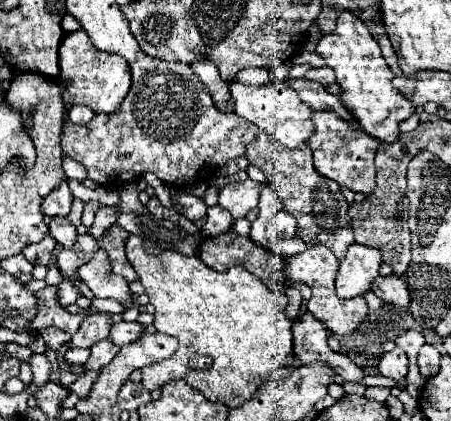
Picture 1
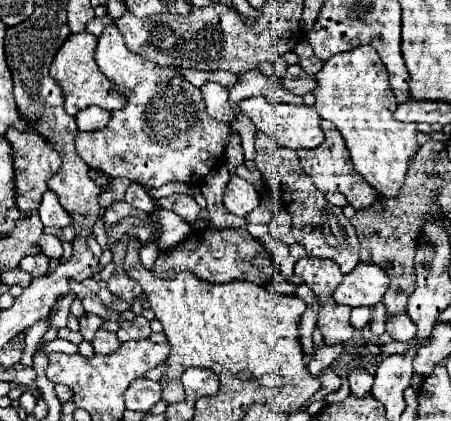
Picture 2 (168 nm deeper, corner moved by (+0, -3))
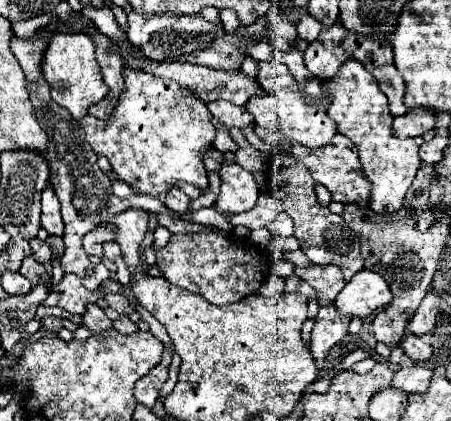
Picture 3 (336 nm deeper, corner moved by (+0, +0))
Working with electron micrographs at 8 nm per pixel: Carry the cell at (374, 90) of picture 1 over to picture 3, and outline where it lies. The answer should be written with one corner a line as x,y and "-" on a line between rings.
355,59
343,63
339,75
331,81
325,81
321,89
333,93
333,103
327,109
327,115
337,123
337,131
349,137
353,145
359,149
363,177
371,183
369,207
377,215
389,215
399,211
405,193
421,167
417,143
413,139
393,139
393,117
387,111
387,97
379,91
375,79
371,79
371,75
363,71
363,65
355,63

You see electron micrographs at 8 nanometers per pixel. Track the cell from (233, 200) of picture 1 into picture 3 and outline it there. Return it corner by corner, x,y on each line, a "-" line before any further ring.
223,163
219,175
221,175
221,193
215,203
215,209
225,215
249,211
259,197
259,189
253,175
237,163

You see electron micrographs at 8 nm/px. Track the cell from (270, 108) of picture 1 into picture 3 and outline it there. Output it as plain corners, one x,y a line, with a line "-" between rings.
281,89
277,93
253,97
245,107
255,117
255,125
259,125
259,127
263,127
267,131
283,133
285,137
293,139
295,143
299,143
303,147
311,147
311,149
323,147
337,133
335,123
331,123
331,119
323,111
307,105
305,97
299,91
293,91
293,89

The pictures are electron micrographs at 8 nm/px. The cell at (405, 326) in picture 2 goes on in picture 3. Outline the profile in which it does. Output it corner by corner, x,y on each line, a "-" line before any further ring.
407,335
403,339
403,351
415,363
425,363
435,353
433,345
429,343
429,337
415,337
415,335

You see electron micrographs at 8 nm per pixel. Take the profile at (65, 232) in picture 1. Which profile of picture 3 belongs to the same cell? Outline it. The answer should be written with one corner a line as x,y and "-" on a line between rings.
31,239
31,247
33,247
35,261
39,261
39,263
49,263
51,261
51,247
45,241

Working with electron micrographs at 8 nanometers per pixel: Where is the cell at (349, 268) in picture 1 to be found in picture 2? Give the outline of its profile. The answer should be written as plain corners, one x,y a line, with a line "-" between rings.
359,262
333,292
337,304
375,306
387,292
387,274
381,266

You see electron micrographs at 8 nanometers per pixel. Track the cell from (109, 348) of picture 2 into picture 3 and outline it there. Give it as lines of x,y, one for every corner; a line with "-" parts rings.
89,303
85,313
83,313
83,325
87,325
93,333
99,333
99,331
107,331
111,329
111,319
105,315
105,311
95,305
95,303

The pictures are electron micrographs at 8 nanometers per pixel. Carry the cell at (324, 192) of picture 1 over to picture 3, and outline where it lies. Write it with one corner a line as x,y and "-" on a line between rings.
273,157
271,163
267,163
267,167
271,171
269,183
273,183
271,195
283,203
285,213
293,219
295,223
293,235
299,241
301,251
313,263
337,265
343,271
345,281
349,281
357,271
363,269
363,257
359,253
359,239
355,237
355,233
347,227
341,215
333,215
329,209
317,203
315,189
313,189
315,181
311,179
311,173
307,173
303,165
297,165
295,169
287,169
281,165
281,157

